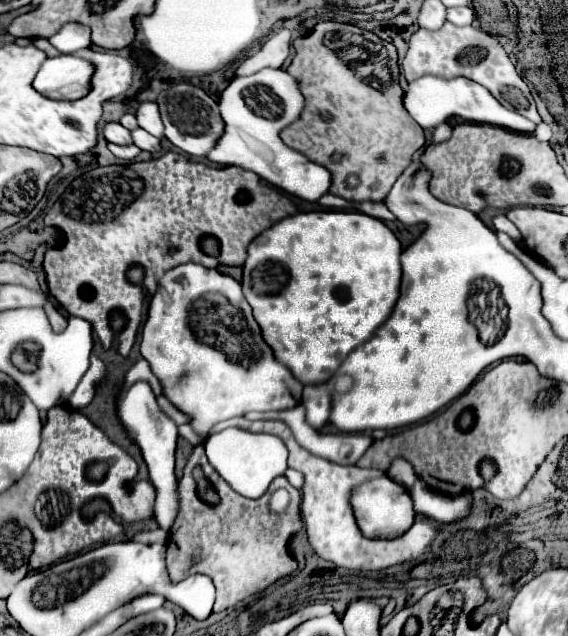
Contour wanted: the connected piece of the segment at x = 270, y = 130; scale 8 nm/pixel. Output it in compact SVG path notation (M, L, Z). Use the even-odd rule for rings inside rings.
M263 68L253 76L231 80L219 98L219 110L225 118L225 134L207 154L207 158L219 166L223 164L251 170L283 192L307 202L315 202L327 194L331 186L329 170L313 164L301 152L285 146L279 136L284 128L301 116L303 108L305 96L299 88L299 80L283 68Z

